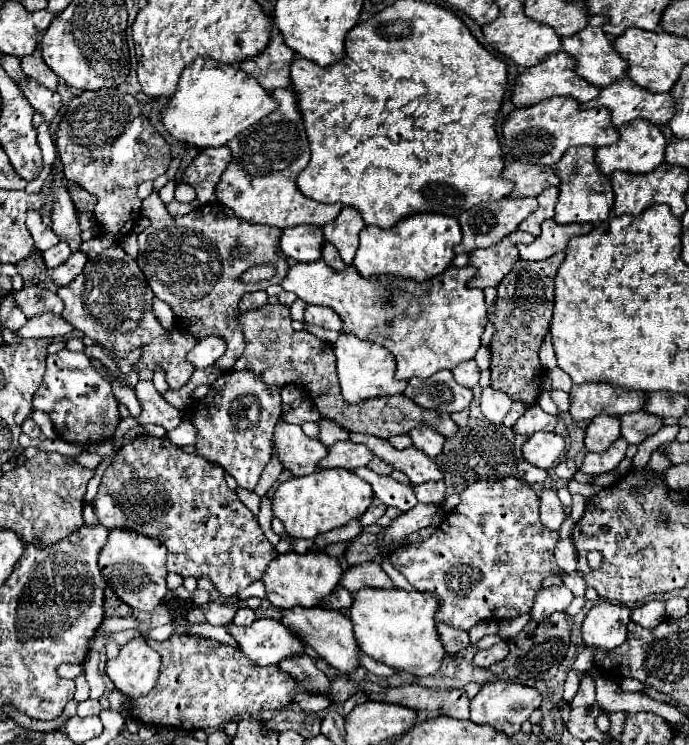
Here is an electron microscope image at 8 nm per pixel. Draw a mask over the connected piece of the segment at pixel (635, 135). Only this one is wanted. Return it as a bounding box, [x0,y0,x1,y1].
[595,119,665,175]

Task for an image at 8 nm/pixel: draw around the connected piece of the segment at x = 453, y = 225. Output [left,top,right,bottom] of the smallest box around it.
[353,213,461,281]

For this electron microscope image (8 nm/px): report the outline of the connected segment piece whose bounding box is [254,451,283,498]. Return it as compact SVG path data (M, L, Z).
M273 451L271 459L263 470L263 473L254 492L261 498L265 496L269 488L273 485L273 483L279 479L279 476L282 471L283 467L280 464L279 459L277 459L276 453Z

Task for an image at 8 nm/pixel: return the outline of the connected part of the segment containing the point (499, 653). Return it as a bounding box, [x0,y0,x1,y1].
[473,641,509,669]

